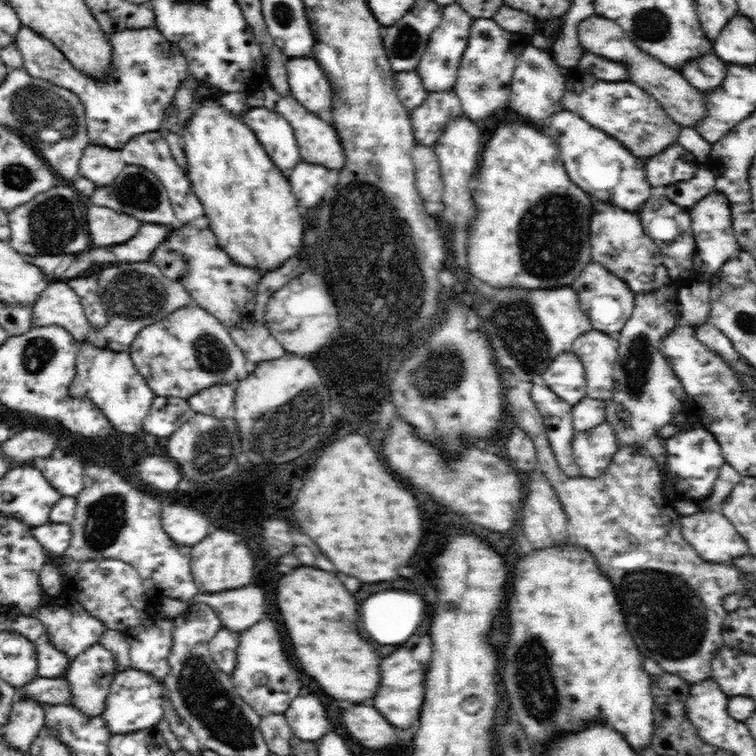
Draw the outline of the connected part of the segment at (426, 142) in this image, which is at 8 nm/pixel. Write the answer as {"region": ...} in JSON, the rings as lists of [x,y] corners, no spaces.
{"region":[[[453,90],[430,92],[418,108],[409,114],[415,145],[433,147],[448,119],[463,114],[459,98]]]}

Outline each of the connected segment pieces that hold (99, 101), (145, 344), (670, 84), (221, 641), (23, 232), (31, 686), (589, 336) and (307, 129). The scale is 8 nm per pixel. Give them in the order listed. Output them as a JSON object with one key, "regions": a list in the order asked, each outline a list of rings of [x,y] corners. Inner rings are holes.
{"regions":[[[[22,26],[15,37],[16,47],[23,58],[23,68],[32,77],[48,80],[80,97],[85,108],[88,138],[92,144],[122,148],[136,135],[158,131],[183,83],[192,83],[191,92],[195,100],[200,102],[204,97],[211,97],[211,86],[197,80],[189,72],[187,60],[180,49],[168,42],[160,30],[152,27],[128,29],[107,36],[111,38],[113,46],[113,74],[106,81],[90,79],[75,68],[61,50],[30,27]]],[[[186,305],[164,319],[149,324],[129,348],[133,367],[156,397],[187,399],[221,383],[244,380],[251,371],[228,327],[197,305]]],[[[596,15],[586,18],[578,24],[578,39],[578,45],[586,53],[595,54],[624,67],[626,81],[639,85],[652,98],[655,98],[676,124],[692,127],[696,126],[702,118],[706,118],[708,107],[706,107],[706,97],[703,96],[702,91],[694,88],[676,69],[666,67],[664,63],[636,47],[636,44],[615,21]]],[[[221,629],[209,644],[209,651],[216,666],[225,673],[230,674],[235,670],[238,662],[237,648],[239,647],[240,633]]],[[[58,186],[41,192],[27,203],[6,210],[9,220],[9,243],[26,256],[80,254],[95,248],[88,240],[87,209],[92,206],[88,195],[82,195],[75,187]]],[[[36,677],[22,687],[15,687],[16,700],[35,700],[40,703],[71,705],[69,690],[62,677]]],[[[594,328],[574,340],[571,351],[583,364],[588,397],[605,401],[613,395],[613,367],[618,357],[618,347],[615,335]]],[[[274,88],[262,89],[265,94],[263,107],[272,108],[274,112],[278,112],[284,120],[288,120],[292,124],[293,131],[296,134],[296,145],[299,149],[299,155],[302,161],[307,161],[308,164],[319,164],[324,168],[338,169],[344,164],[344,149],[340,143],[338,132],[335,128],[326,121],[316,117],[313,112],[310,112],[294,96],[290,93],[287,95],[278,95],[278,91]]]]}

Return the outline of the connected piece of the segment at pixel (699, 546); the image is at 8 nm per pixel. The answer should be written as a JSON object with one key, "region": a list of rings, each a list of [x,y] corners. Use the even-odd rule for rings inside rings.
{"region":[[[720,511],[700,512],[691,516],[682,517],[680,520],[681,532],[684,540],[692,545],[698,556],[706,562],[714,564],[729,564],[734,558],[748,555],[748,545],[746,540],[739,535],[726,516]]]}

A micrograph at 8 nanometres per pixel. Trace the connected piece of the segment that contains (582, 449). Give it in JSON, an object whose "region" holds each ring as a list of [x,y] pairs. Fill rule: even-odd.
{"region":[[[604,422],[588,431],[575,431],[571,449],[581,476],[600,478],[619,450],[615,429]]]}

